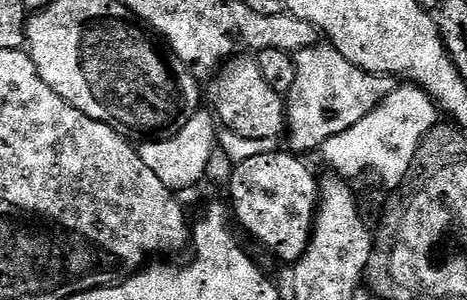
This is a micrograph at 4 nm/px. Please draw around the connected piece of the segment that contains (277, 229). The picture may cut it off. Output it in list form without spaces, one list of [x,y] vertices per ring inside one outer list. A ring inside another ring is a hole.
[[[257,153],[254,157],[249,157],[246,161],[237,161],[233,167],[233,173],[230,175],[229,180],[227,182],[227,189],[229,189],[229,197],[233,200],[233,209],[231,205],[231,213],[235,218],[236,224],[237,221],[242,225],[243,228],[246,229],[247,232],[250,233],[251,236],[254,237],[255,240],[258,241],[261,245],[266,245],[267,248],[270,249],[271,252],[274,253],[275,256],[278,257],[281,261],[289,261],[288,263],[295,263],[300,259],[301,254],[305,251],[305,246],[308,242],[310,232],[313,227],[313,218],[315,216],[314,210],[311,208],[311,201],[309,205],[309,193],[316,194],[319,189],[319,177],[316,177],[315,174],[309,173],[309,169],[304,165],[302,158],[297,155],[288,155],[289,157],[285,157],[281,161],[281,157],[277,153]]]

